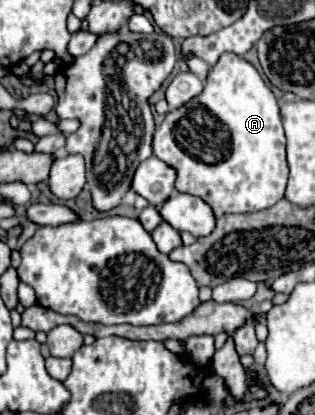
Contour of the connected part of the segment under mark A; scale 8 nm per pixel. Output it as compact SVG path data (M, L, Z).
M223 54L211 68L197 100L169 110L153 136L153 152L177 168L175 188L203 198L217 218L277 204L289 176L277 98L251 64L233 54Z

